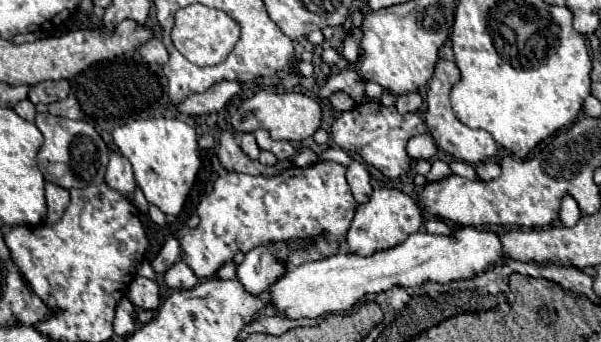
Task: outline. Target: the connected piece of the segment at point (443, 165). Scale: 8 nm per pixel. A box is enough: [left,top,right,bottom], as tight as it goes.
[427,160,451,181]

